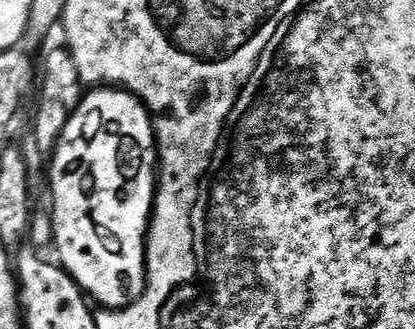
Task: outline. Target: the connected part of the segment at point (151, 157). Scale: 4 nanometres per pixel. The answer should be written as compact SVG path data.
M99 86L82 97L75 105L65 130L59 136L59 143L51 160L51 220L55 223L55 248L59 251L58 263L75 280L75 283L95 303L107 310L122 310L130 307L147 288L146 243L147 229L151 227L151 209L155 206L155 186L157 183L157 149L153 117L137 96L114 86Z

